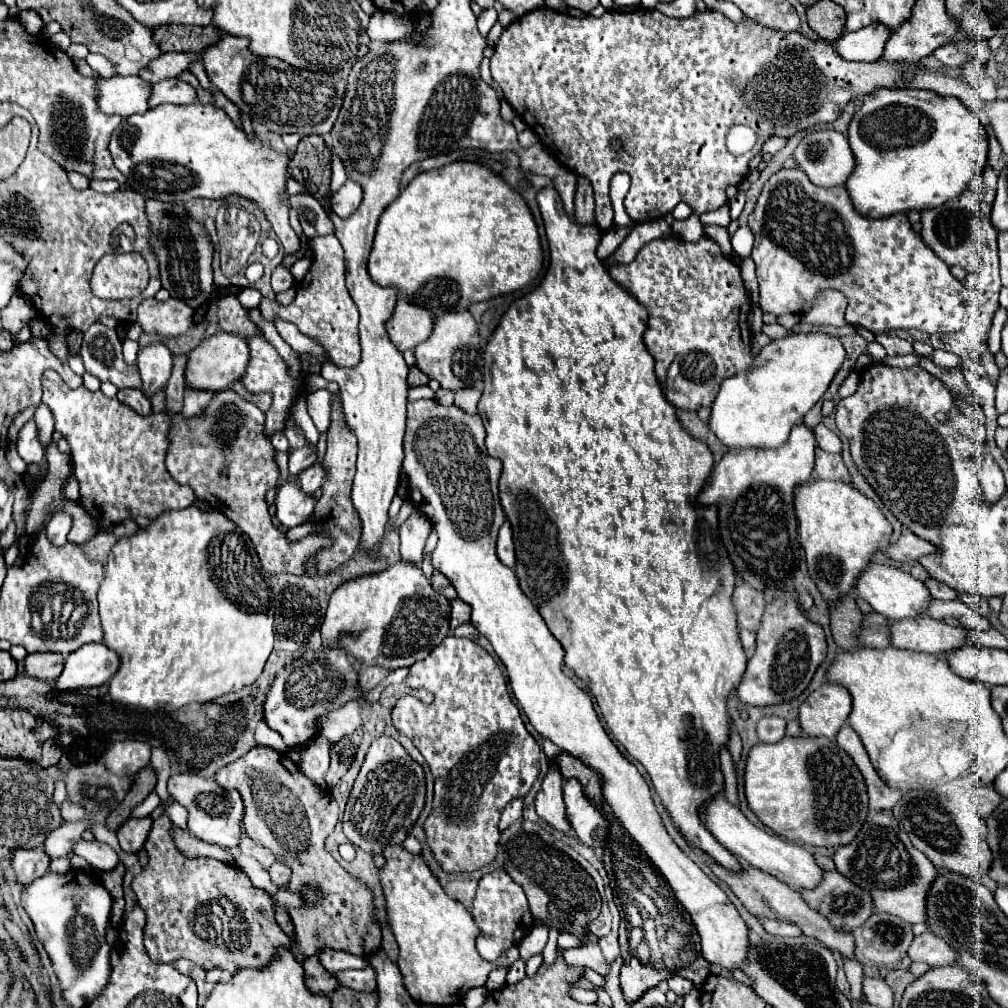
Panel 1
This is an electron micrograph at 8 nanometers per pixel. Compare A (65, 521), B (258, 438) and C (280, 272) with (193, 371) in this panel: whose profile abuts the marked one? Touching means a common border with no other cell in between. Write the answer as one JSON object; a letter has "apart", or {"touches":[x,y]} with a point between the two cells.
{"A":"apart","B":{"touches":[222,389]},"C":"apart"}

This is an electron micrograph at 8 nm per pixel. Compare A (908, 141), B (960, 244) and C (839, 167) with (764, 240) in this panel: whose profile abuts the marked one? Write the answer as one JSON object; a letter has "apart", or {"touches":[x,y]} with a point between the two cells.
{"A":{"touches":[867,215]},"B":{"touches":[933,251]},"C":{"touches":[817,185]}}

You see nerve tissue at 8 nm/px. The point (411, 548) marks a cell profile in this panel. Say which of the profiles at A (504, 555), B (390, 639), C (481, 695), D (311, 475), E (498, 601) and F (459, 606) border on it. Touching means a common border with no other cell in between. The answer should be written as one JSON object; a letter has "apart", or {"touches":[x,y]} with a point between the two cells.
{"A":"apart","B":{"touches":[411,561]},"C":"apart","D":"apart","E":{"touches":[425,515]},"F":"apart"}

